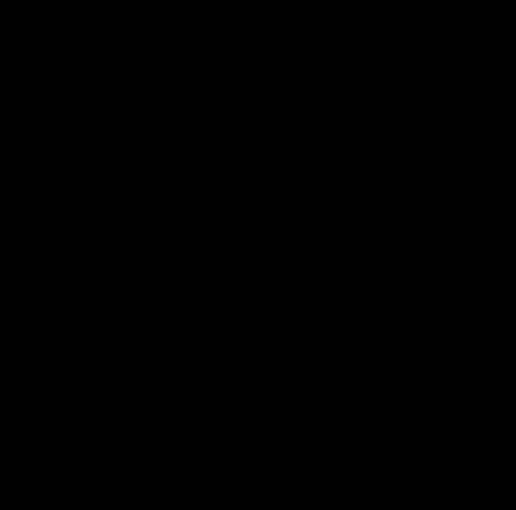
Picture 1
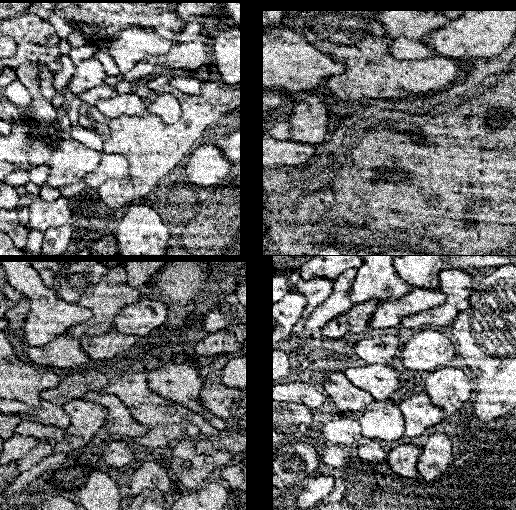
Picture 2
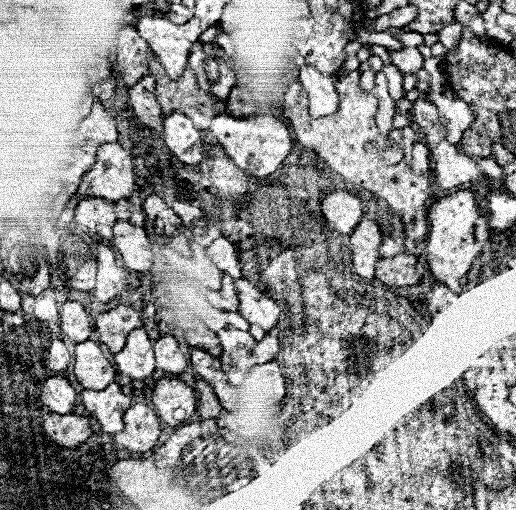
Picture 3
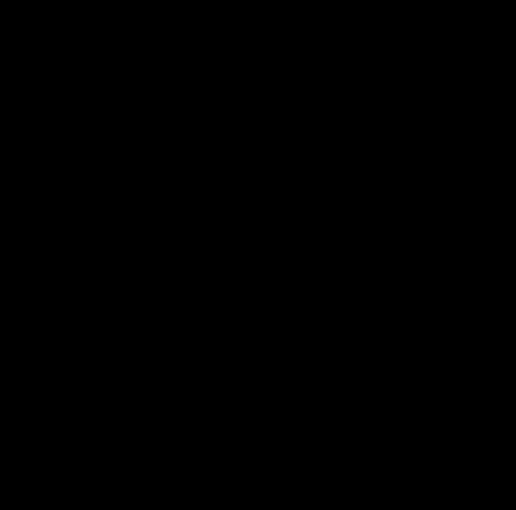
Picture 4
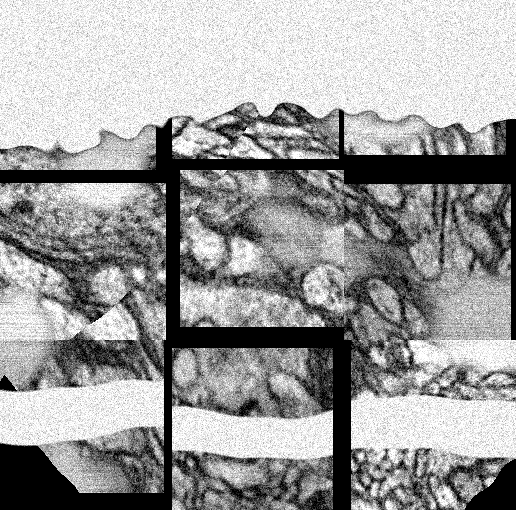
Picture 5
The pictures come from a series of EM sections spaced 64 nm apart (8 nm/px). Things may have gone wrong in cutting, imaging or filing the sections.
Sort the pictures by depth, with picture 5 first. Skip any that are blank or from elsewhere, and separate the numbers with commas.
5, 2, 3

